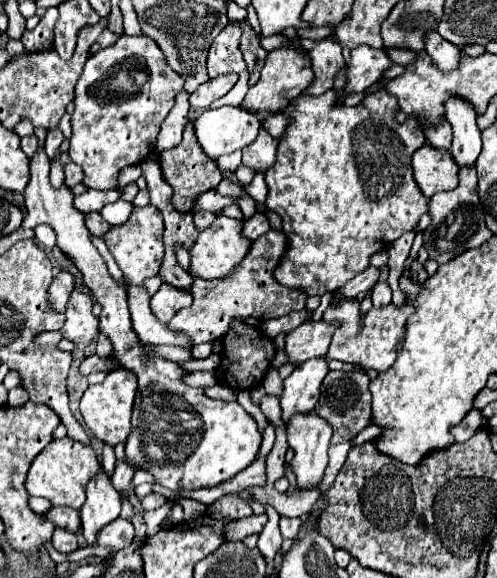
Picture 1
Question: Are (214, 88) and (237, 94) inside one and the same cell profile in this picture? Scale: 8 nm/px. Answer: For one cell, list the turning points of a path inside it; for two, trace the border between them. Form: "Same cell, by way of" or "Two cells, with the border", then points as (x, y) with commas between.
Two cells, with the border (209, 108), (215, 100), (225, 96), (227, 93), (231, 91), (231, 89), (233, 89), (233, 87), (239, 80), (239, 74)

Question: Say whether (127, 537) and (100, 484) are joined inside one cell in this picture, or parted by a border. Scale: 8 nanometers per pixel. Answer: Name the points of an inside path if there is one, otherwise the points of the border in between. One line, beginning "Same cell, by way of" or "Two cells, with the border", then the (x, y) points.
Two cells, with the border (96, 544), (97, 535), (99, 534), (99, 531), (101, 531), (103, 527), (110, 525), (113, 521), (115, 521), (115, 519), (118, 519), (120, 516)

